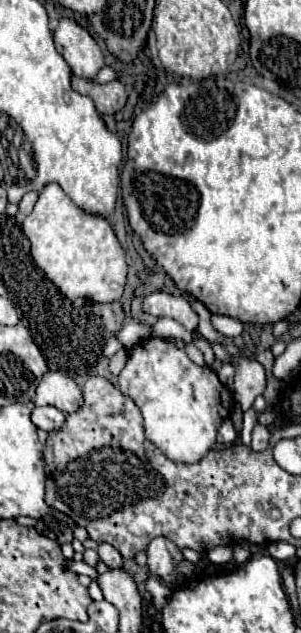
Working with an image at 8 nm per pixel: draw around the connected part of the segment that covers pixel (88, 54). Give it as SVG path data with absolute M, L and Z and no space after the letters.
M61 19L57 29L53 31L53 37L57 51L63 55L77 77L93 79L97 71L105 65L103 53L95 39L73 19Z

